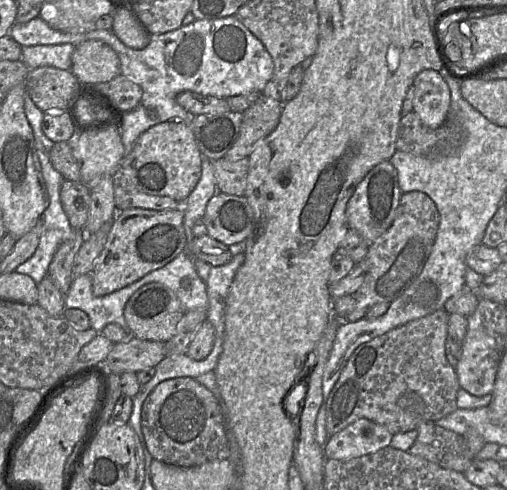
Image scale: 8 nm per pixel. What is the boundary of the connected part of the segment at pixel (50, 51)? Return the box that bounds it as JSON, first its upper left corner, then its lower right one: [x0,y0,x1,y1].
[21,44,75,70]

